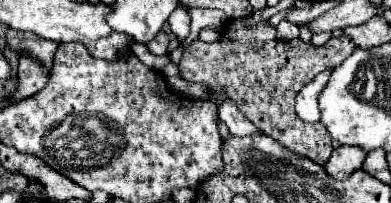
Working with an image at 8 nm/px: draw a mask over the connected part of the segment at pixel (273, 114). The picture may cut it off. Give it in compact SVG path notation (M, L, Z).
M233 18L227 22L217 42L207 44L193 40L183 52L179 70L185 80L205 84L213 104L221 106L221 100L233 100L243 116L249 118L263 134L271 136L291 152L317 164L325 164L333 152L331 136L325 126L303 122L297 116L295 96L319 72L327 66L339 66L353 50L355 44L347 36L331 38L323 46L313 46L301 38L281 42L275 38L275 26L267 20L245 26L245 18Z

